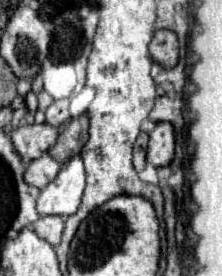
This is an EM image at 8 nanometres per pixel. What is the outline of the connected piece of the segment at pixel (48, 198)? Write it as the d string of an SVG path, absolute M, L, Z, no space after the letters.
M72 157L58 177L40 191L36 209L40 215L60 215L70 217L78 211L80 199L86 185L86 171L80 157Z

